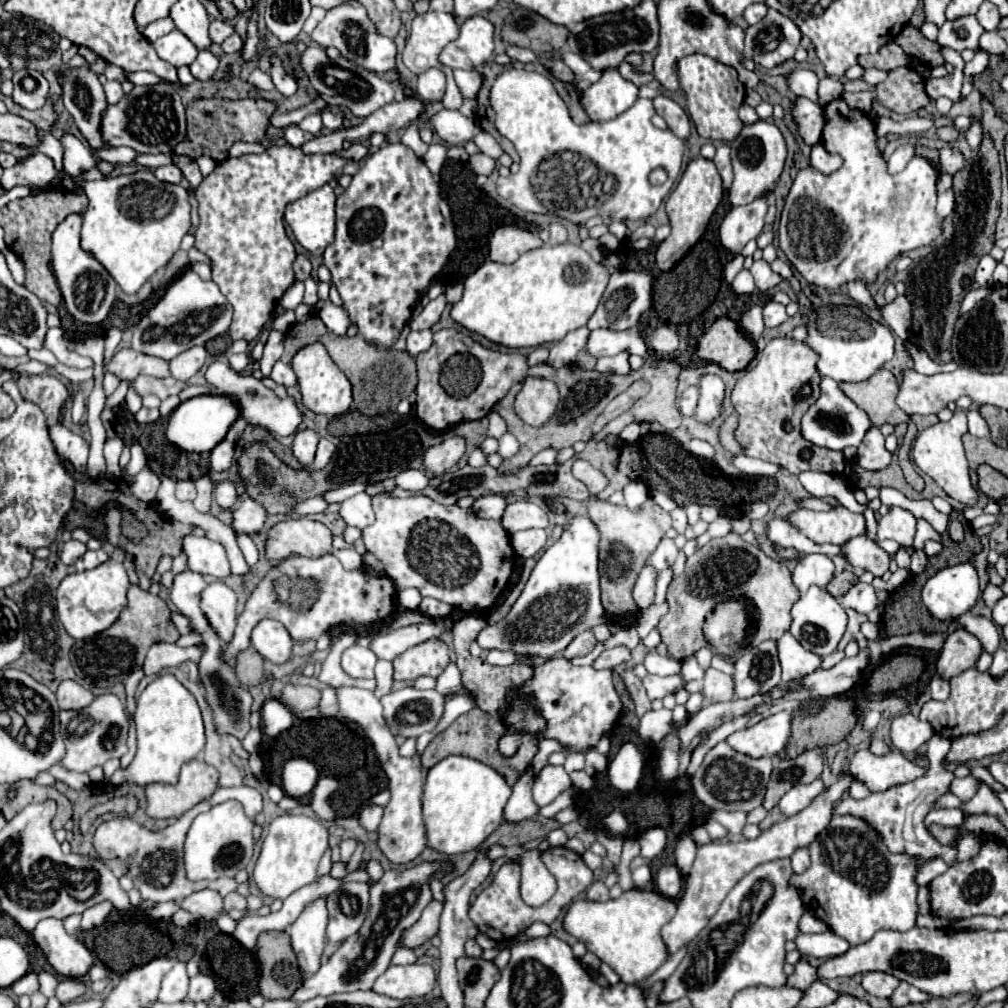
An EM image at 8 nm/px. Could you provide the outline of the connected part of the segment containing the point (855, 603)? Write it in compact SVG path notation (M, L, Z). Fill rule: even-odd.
M856 583L850 587L850 591L840 599L844 609L854 609L862 615L868 615L870 611L880 607L880 601L876 597L876 589L868 583Z

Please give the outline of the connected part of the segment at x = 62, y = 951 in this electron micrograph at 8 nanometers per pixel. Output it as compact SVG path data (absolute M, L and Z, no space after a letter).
M42 919L32 935L56 973L70 977L90 989L88 971L94 957L76 937L64 931L60 919Z

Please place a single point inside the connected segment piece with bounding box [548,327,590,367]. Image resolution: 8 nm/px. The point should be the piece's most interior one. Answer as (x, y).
(564, 352)

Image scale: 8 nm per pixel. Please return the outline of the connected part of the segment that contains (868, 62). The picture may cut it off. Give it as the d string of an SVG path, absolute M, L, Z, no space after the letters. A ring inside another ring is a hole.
M894 41L886 43L878 53L874 55L862 55L858 61L864 69L868 67L876 67L876 69L884 69L884 71L892 71L896 67L906 67L910 65L910 57L902 51L900 45L896 45Z

